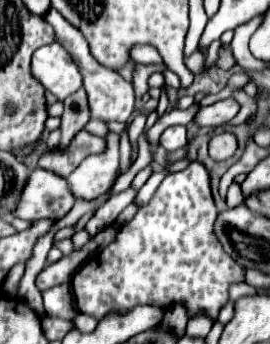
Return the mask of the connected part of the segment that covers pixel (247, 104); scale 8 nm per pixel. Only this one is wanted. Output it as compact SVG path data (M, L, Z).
M236 90L236 92L234 92L234 100L240 104L240 112L238 112L236 118L232 120L232 124L244 122L248 116L254 114L254 100L252 100L250 96L246 96L242 90Z

